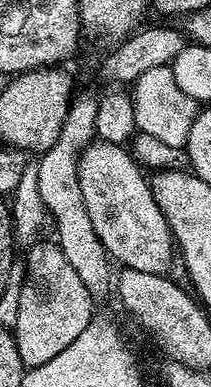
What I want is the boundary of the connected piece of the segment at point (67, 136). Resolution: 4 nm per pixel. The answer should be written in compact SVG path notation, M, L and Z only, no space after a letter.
M79 90L74 98L70 101L70 108L64 117L64 125L56 137L56 141L47 151L41 152L40 161L37 160L38 180L40 181L40 199L46 206L46 214L58 226L58 237L56 244L68 259L68 264L76 271L81 281L84 281L88 290L94 297L100 296L102 290L106 287L106 282L111 282L112 271L110 275L111 260L106 254L104 245L100 237L96 237L96 229L92 229L92 220L88 218L88 208L84 206L84 193L80 193L80 177L78 176L78 159L82 155L82 150L89 143L95 142L96 139L96 115L98 113L99 96L93 95L90 91Z

